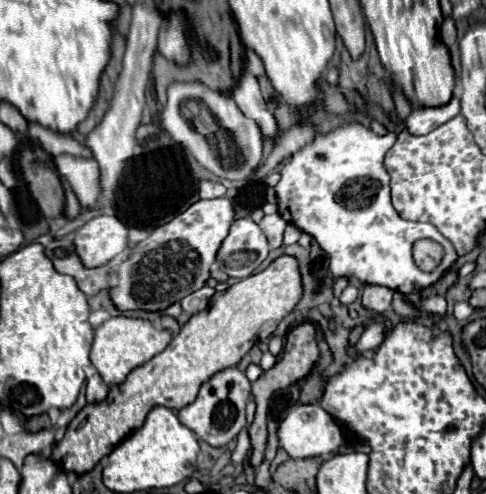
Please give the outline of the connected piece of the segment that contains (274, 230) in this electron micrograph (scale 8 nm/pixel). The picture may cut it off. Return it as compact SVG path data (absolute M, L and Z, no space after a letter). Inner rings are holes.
M280 214L264 216L262 222L260 222L260 228L266 234L270 248L280 248L282 246L282 234L284 234L286 222L284 222L284 218Z

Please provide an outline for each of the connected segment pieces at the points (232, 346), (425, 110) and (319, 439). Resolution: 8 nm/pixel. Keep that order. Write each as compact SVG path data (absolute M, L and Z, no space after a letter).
M282 254L268 268L258 274L252 274L224 292L216 292L210 300L210 306L204 312L194 314L182 330L172 338L172 342L158 356L146 364L134 368L126 380L118 386L112 386L112 406L108 402L88 404L76 414L68 424L64 438L54 446L52 460L56 460L66 472L84 474L92 470L100 458L108 456L116 444L120 444L130 432L138 430L146 414L154 406L166 406L180 410L196 400L200 384L212 374L236 366L240 358L260 340L266 342L280 320L294 310L302 298L302 276L296 256Z
M456 96L450 98L448 104L442 106L418 106L412 110L412 114L406 118L406 126L412 134L422 136L438 128L440 124L448 122L450 118L460 114L460 100Z
M297 404L289 408L286 417L280 422L278 438L282 448L290 454L290 458L314 458L314 456L326 456L342 444L342 432L336 420L324 412L318 404Z

